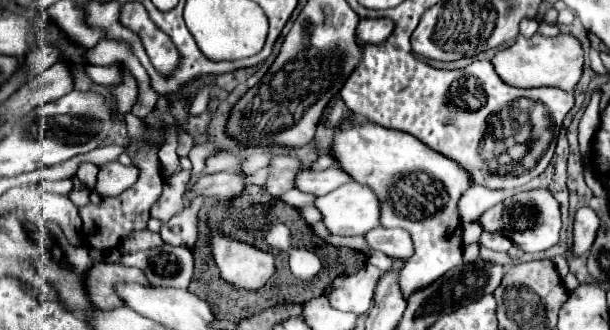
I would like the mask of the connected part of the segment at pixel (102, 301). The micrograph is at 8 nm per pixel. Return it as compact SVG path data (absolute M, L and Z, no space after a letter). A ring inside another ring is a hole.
M93 262L91 268L85 274L85 292L89 302L95 308L109 310L111 306L119 306L119 296L113 290L115 282L143 282L149 284L147 278L143 278L141 270L109 264L109 262Z

